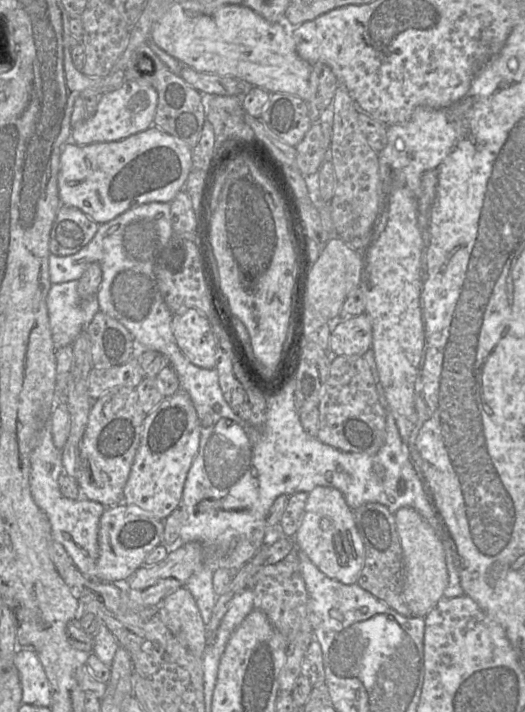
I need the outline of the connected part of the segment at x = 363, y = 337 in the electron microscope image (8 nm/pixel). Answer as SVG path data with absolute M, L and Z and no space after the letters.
M362 313L343 322L331 332L328 351L332 355L363 355L372 345L373 326L368 314Z

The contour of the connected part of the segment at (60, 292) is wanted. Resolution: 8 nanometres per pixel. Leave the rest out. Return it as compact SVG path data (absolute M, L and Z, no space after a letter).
M77 280L55 283L51 285L47 295L49 322L56 351L73 345L78 335L99 312L97 294L83 300L77 287Z

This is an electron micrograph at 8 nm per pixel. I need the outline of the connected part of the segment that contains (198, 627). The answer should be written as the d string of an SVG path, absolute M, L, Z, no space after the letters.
M181 587L168 595L160 604L161 620L171 633L185 646L195 657L202 658L207 646L207 625L203 619L194 597L186 587Z

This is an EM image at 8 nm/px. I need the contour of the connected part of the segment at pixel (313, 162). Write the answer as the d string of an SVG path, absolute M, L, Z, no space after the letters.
M313 123L303 140L295 147L297 167L303 176L318 173L323 162L328 159L331 126L327 123Z

